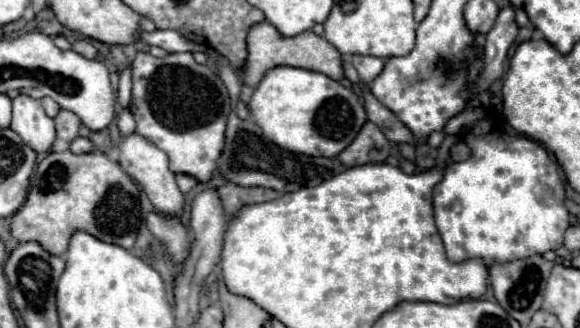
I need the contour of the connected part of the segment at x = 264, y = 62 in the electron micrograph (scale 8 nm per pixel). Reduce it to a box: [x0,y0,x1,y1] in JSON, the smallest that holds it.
[242,23,344,87]

